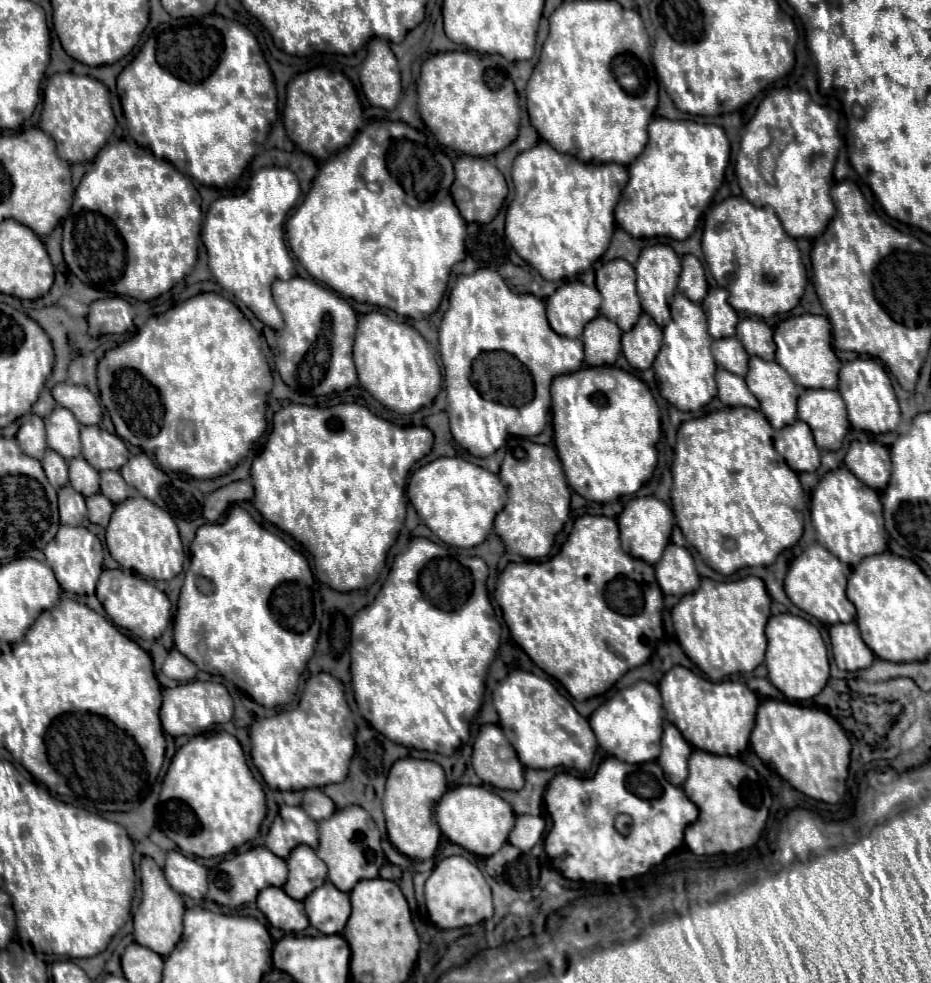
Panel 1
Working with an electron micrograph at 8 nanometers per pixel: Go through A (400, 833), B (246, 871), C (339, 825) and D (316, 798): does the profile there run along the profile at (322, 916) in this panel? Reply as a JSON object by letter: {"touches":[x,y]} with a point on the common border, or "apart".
{"A":"apart","B":"apart","C":{"touches":[336,886]},"D":"apart"}

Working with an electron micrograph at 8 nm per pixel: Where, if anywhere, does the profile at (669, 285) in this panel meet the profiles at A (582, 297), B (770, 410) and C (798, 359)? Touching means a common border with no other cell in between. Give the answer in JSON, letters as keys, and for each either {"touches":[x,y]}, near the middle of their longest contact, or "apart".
{"A":"apart","B":"apart","C":"apart"}

